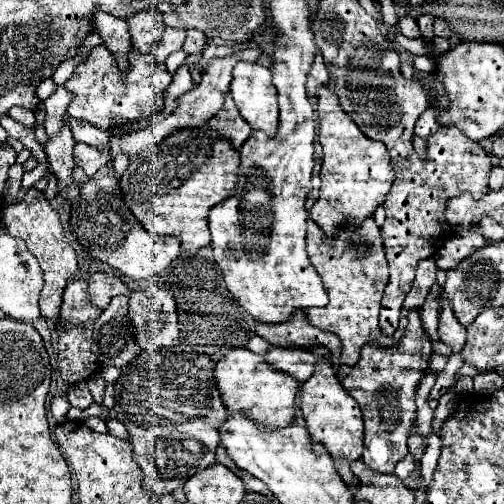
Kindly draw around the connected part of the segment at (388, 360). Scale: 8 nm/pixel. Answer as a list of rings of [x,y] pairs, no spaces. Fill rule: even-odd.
[[[410,309],[408,311],[408,327],[406,327],[402,339],[392,347],[376,347],[376,343],[368,343],[368,347],[364,347],[364,351],[360,351],[358,365],[352,367],[352,373],[342,379],[344,389],[358,401],[358,405],[362,409],[362,417],[364,417],[364,429],[366,429],[364,431],[364,447],[366,447],[366,453],[364,453],[362,461],[378,473],[394,473],[396,463],[408,453],[406,439],[408,439],[410,425],[416,419],[414,393],[420,385],[420,379],[424,377],[424,373],[428,369],[430,357],[432,357],[430,337],[426,335],[426,331],[422,327],[418,309]]]

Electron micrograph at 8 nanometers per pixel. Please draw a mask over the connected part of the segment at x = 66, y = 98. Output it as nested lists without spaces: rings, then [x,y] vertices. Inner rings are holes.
[[[64,85],[56,87],[56,91],[44,101],[44,109],[46,109],[46,123],[44,129],[48,133],[48,137],[56,135],[56,131],[60,129],[58,125],[62,123],[62,119],[66,117],[66,107],[72,101],[72,93],[66,91]]]

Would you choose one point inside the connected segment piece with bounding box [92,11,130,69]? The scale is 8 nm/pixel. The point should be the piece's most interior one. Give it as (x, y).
(114, 31)

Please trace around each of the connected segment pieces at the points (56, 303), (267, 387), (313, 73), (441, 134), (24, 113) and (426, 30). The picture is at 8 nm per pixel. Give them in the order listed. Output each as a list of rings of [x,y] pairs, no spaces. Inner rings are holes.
[[[34,187],[26,191],[24,199],[18,203],[12,203],[8,209],[4,209],[2,219],[6,223],[6,231],[12,237],[20,237],[26,241],[28,251],[38,259],[42,271],[44,271],[44,289],[40,293],[40,313],[48,319],[58,319],[58,309],[62,305],[62,291],[72,281],[76,273],[76,253],[64,239],[64,231],[58,219],[58,213],[50,207],[48,201],[44,201],[42,191],[36,191]]]
[[[236,347],[220,357],[214,373],[216,373],[218,391],[220,391],[222,401],[230,415],[236,411],[244,411],[258,425],[264,425],[268,429],[286,427],[294,421],[296,395],[298,395],[300,383],[296,379],[292,379],[290,375],[284,375],[282,371],[268,367],[264,363],[262,355],[256,355],[246,347]]]
[[[320,51],[314,55],[312,67],[308,71],[308,91],[316,91],[320,85],[328,85],[328,67],[320,55]]]
[[[442,127],[436,133],[432,133],[426,141],[426,157],[428,151],[434,155],[434,151],[484,151],[480,143],[470,141],[462,135],[456,127]]]
[[[12,107],[12,109],[8,111],[8,115],[10,115],[12,119],[16,119],[18,123],[26,125],[26,127],[34,127],[34,123],[36,123],[34,113],[28,111],[28,109],[22,109],[22,107]]]
[[[421,15],[416,19],[419,26],[421,37],[426,41],[431,41],[434,37],[433,23],[434,17],[431,15]],[[433,18],[433,21],[431,20]]]

